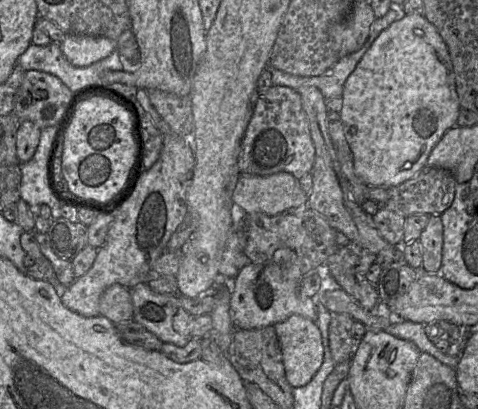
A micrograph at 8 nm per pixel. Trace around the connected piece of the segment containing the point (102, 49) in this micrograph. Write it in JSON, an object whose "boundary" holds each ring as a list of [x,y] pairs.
{"boundary":[[[66,33],[60,48],[66,59],[76,67],[86,67],[109,56],[117,41],[101,36]]]}

